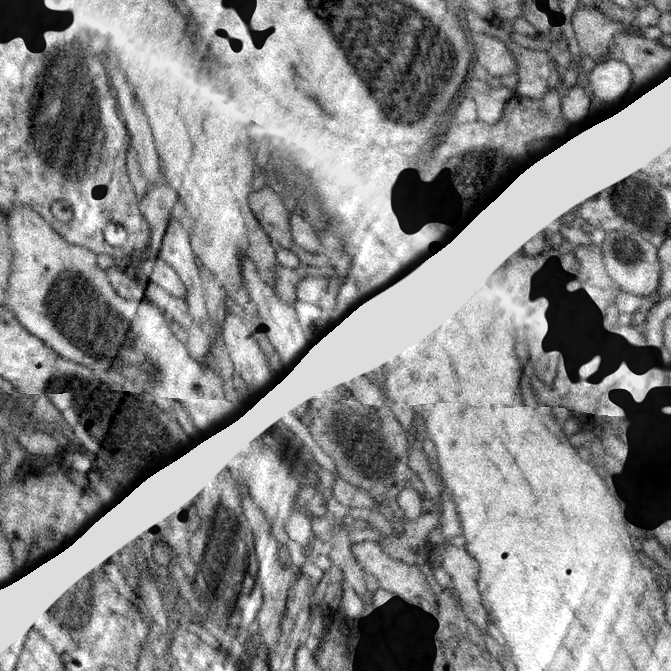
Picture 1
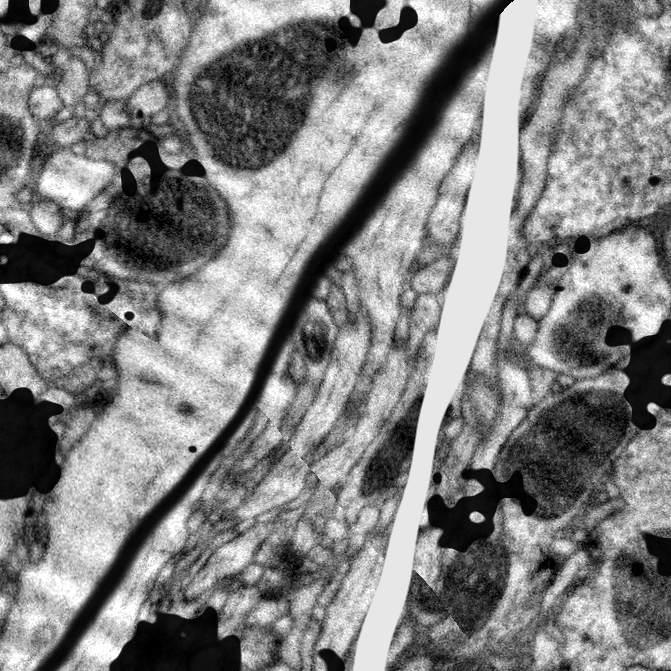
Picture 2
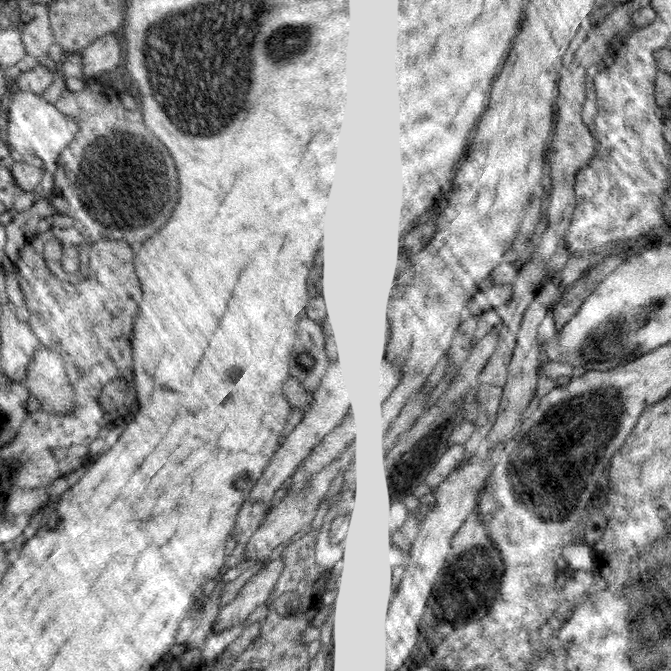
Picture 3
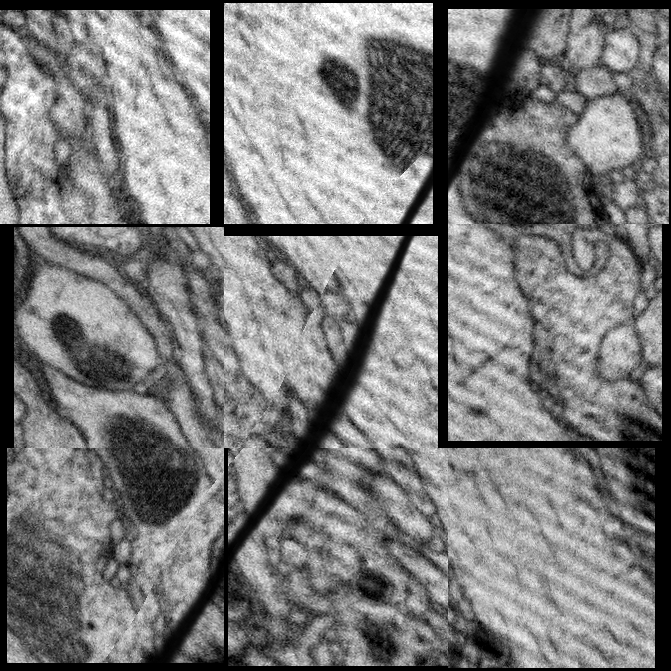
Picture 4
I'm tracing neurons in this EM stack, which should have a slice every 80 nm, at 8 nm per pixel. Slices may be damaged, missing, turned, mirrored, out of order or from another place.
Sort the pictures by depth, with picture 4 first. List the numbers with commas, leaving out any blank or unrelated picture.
4, 3, 2, 1

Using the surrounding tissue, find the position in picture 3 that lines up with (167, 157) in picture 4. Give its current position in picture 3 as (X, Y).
(508, 146)

